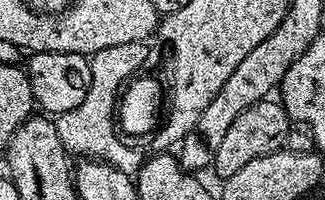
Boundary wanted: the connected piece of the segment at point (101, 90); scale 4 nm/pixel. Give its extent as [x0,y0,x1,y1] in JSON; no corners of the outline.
[55,41,148,173]

